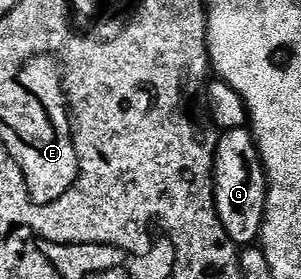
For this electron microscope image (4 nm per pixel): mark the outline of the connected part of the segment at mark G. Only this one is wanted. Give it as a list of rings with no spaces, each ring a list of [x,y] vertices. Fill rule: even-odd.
[[[249,128],[225,130],[214,148],[214,198],[224,231],[239,247],[253,246],[262,236],[268,179],[262,155]]]

